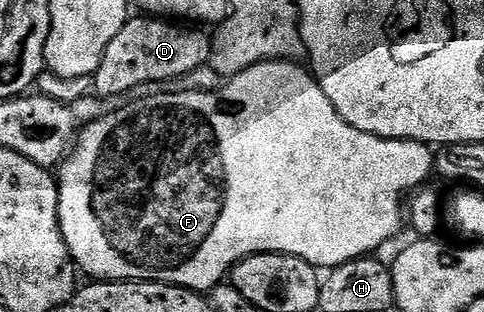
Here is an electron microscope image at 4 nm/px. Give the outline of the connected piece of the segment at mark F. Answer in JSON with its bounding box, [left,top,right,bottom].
[58,61,434,292]

